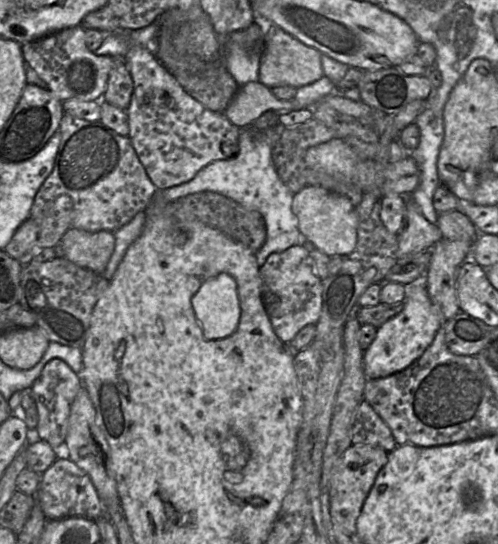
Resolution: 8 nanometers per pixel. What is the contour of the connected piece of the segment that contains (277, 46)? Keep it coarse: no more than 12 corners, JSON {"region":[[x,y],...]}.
{"region":[[266,25],[258,82],[298,89],[323,75],[321,52]]}

